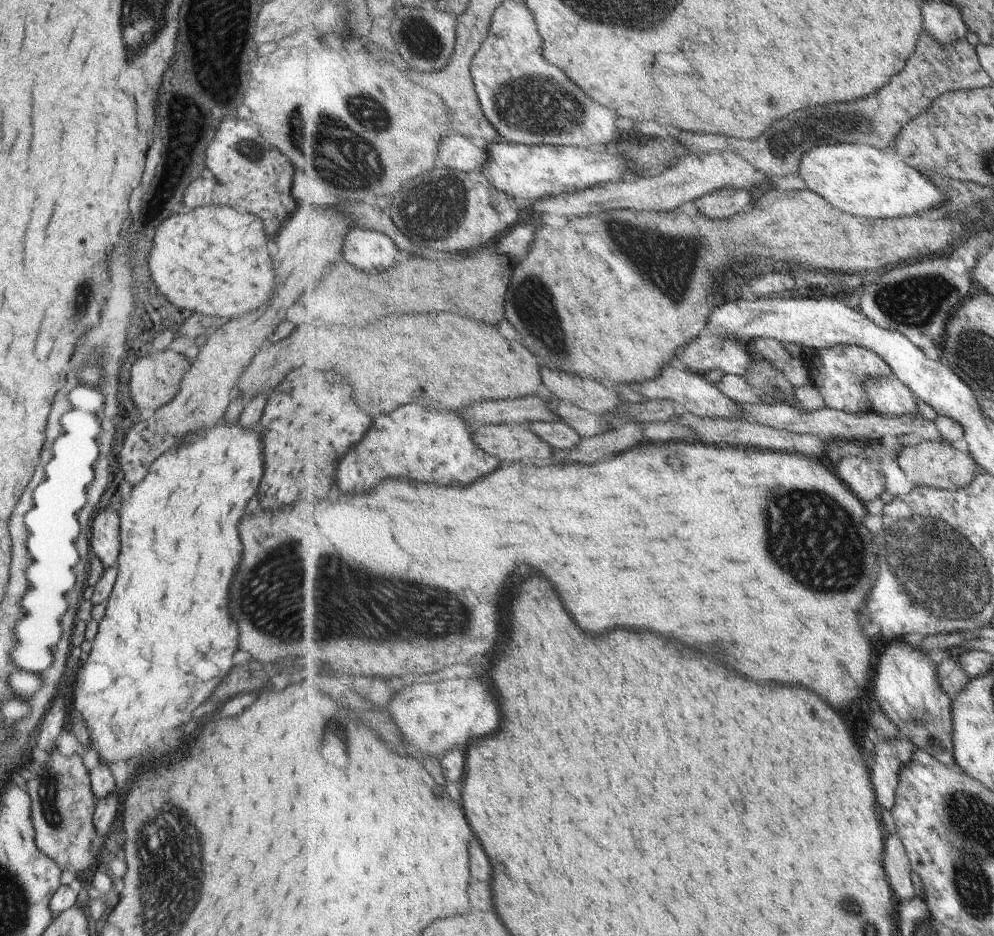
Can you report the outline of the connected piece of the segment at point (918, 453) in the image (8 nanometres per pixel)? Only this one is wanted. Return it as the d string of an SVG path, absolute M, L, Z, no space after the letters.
M923 440L917 445L907 445L897 456L896 461L906 478L917 487L935 487L948 491L959 490L969 485L978 474L973 458L961 443L945 446Z

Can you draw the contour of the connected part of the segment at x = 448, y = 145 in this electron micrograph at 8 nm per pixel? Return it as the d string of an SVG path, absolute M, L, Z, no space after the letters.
M451 132L439 143L437 166L464 173L479 171L487 160L486 150L486 144Z

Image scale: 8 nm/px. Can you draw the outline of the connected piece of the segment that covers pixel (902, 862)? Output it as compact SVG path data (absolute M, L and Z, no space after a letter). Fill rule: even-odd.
M888 834L885 858L885 868L895 894L901 901L917 900L915 888L913 888L913 869L906 848L898 834Z

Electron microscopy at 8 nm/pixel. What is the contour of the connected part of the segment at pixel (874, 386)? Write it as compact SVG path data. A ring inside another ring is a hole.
M898 378L870 379L866 383L866 391L877 413L892 417L921 416L918 396Z

